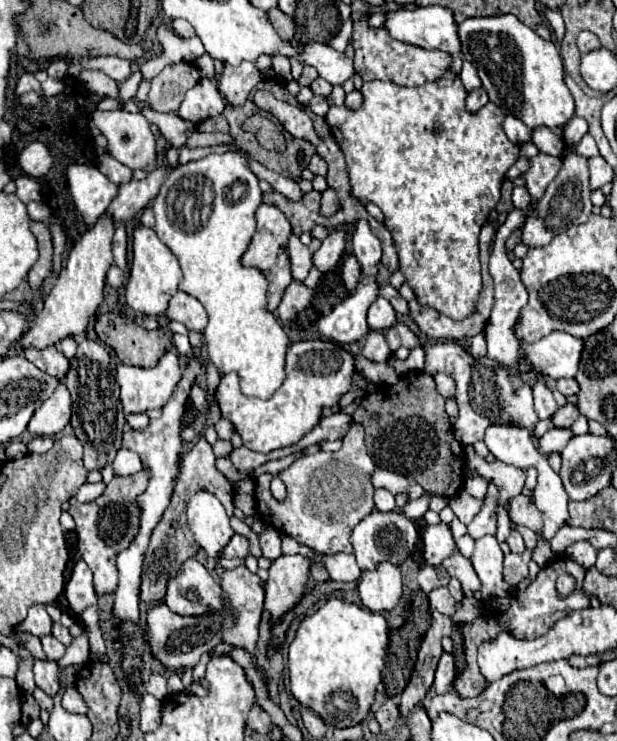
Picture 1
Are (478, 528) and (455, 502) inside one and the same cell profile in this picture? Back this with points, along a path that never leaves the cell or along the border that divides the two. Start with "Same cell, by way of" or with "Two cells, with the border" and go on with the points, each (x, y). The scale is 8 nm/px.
Two cells, with the border (467, 526), (474, 520), (474, 517), (476, 517), (476, 515), (480, 513), (482, 507), (485, 505), (485, 496)

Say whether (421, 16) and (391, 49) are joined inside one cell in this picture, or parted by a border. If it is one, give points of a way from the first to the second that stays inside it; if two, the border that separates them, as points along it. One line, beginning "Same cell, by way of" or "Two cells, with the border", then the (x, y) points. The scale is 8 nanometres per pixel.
Two cells, with the border (383, 27), (388, 30), (388, 35), (392, 39), (397, 39), (410, 45), (417, 45), (422, 49), (440, 49), (440, 51), (444, 51)

